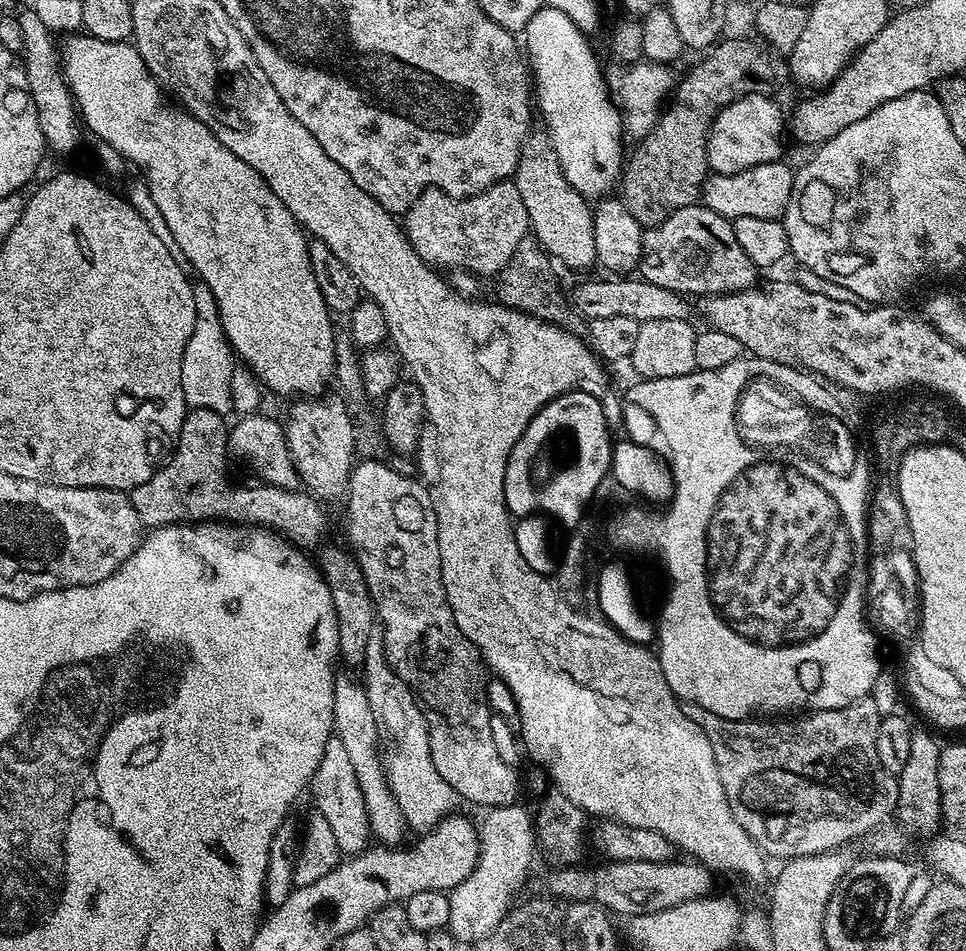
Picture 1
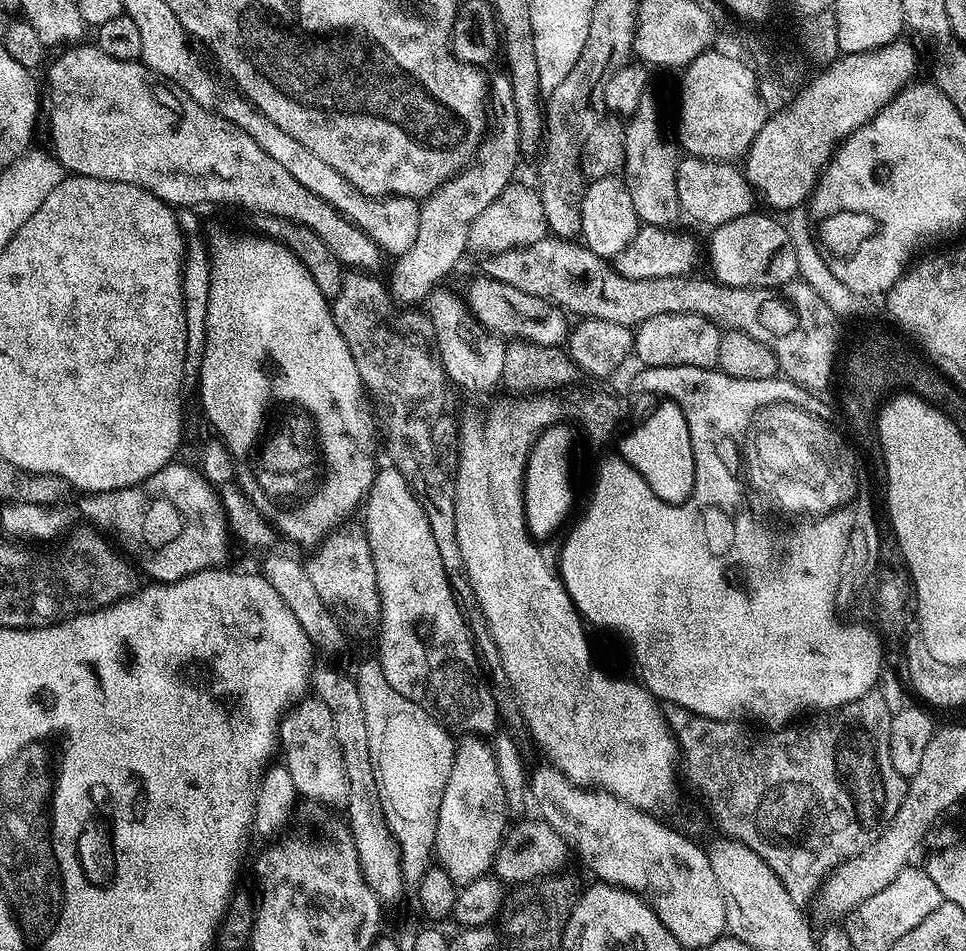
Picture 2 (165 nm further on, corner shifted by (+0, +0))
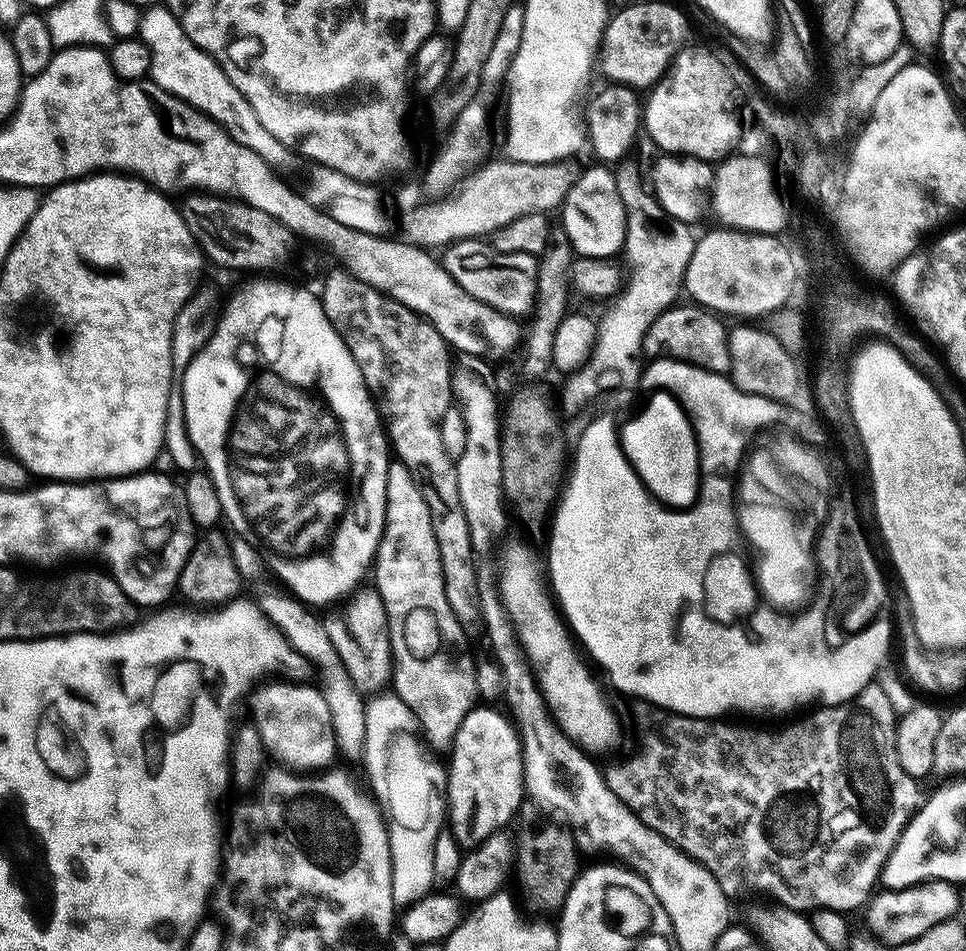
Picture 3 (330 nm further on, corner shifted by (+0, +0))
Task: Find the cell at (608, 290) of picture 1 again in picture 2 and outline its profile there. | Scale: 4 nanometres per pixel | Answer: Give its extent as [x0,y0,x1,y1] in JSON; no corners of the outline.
[466,274,570,345]

